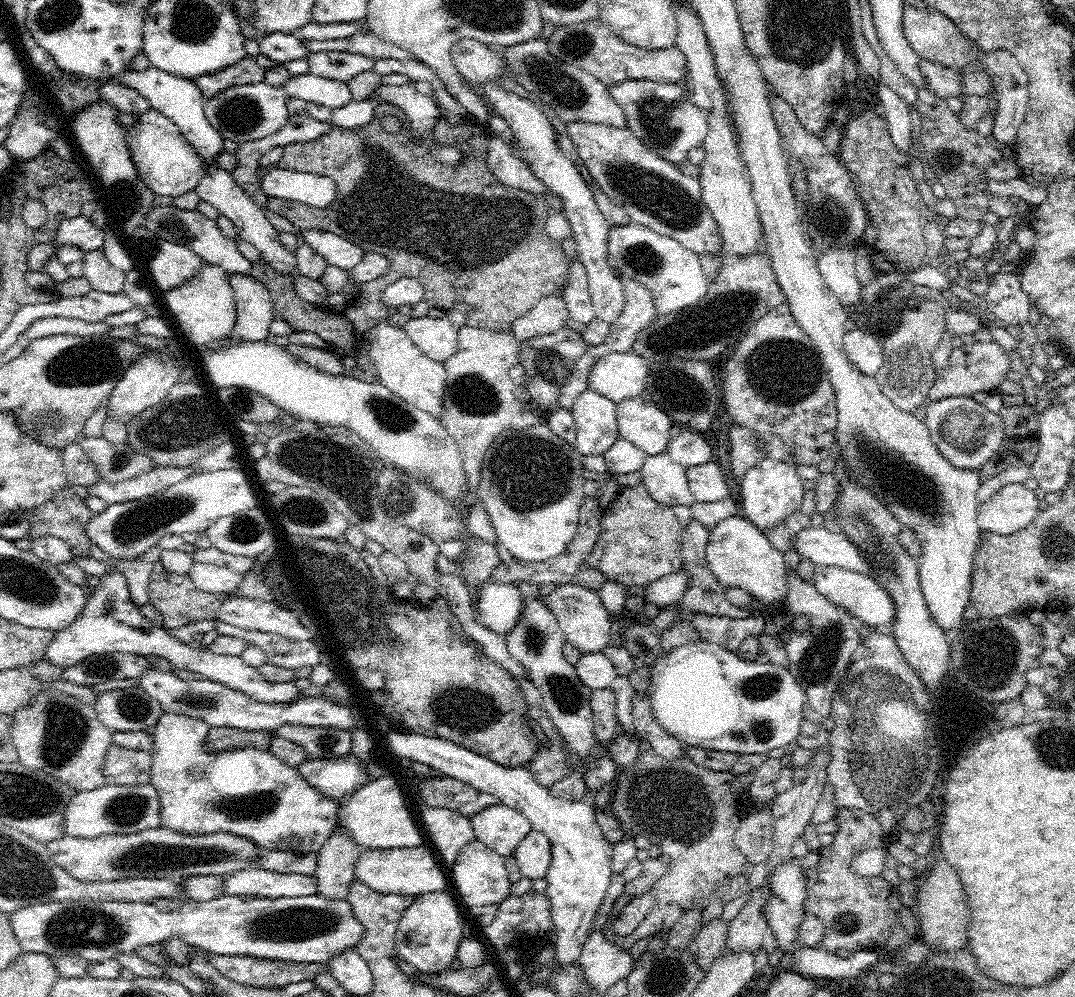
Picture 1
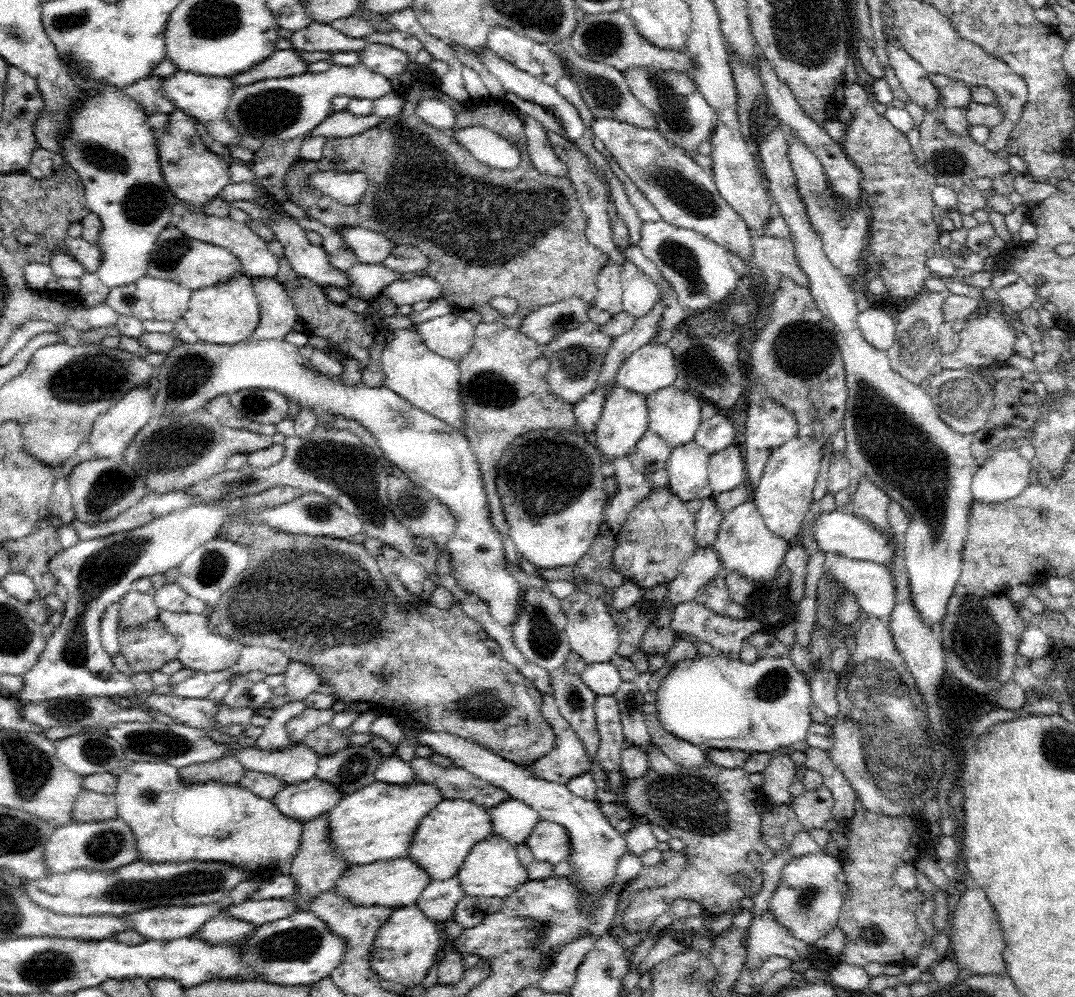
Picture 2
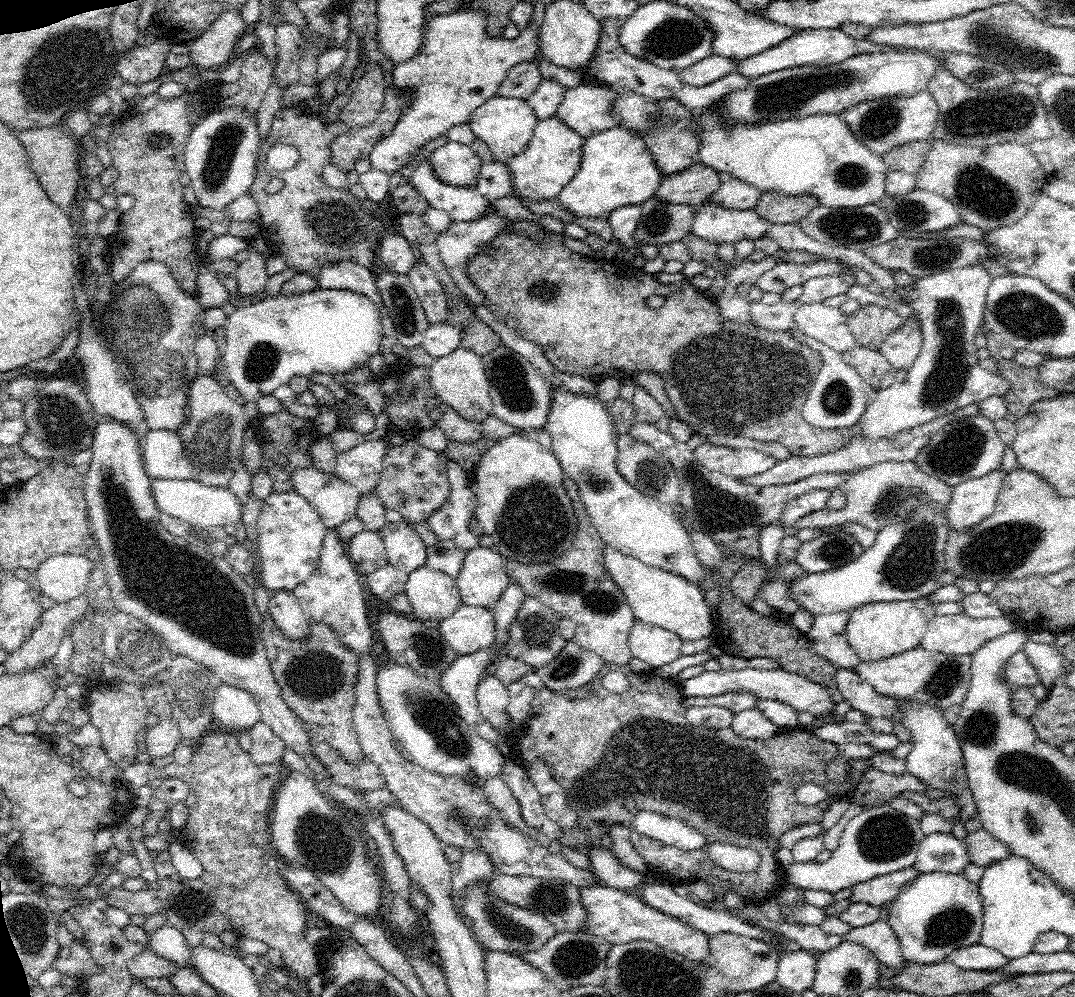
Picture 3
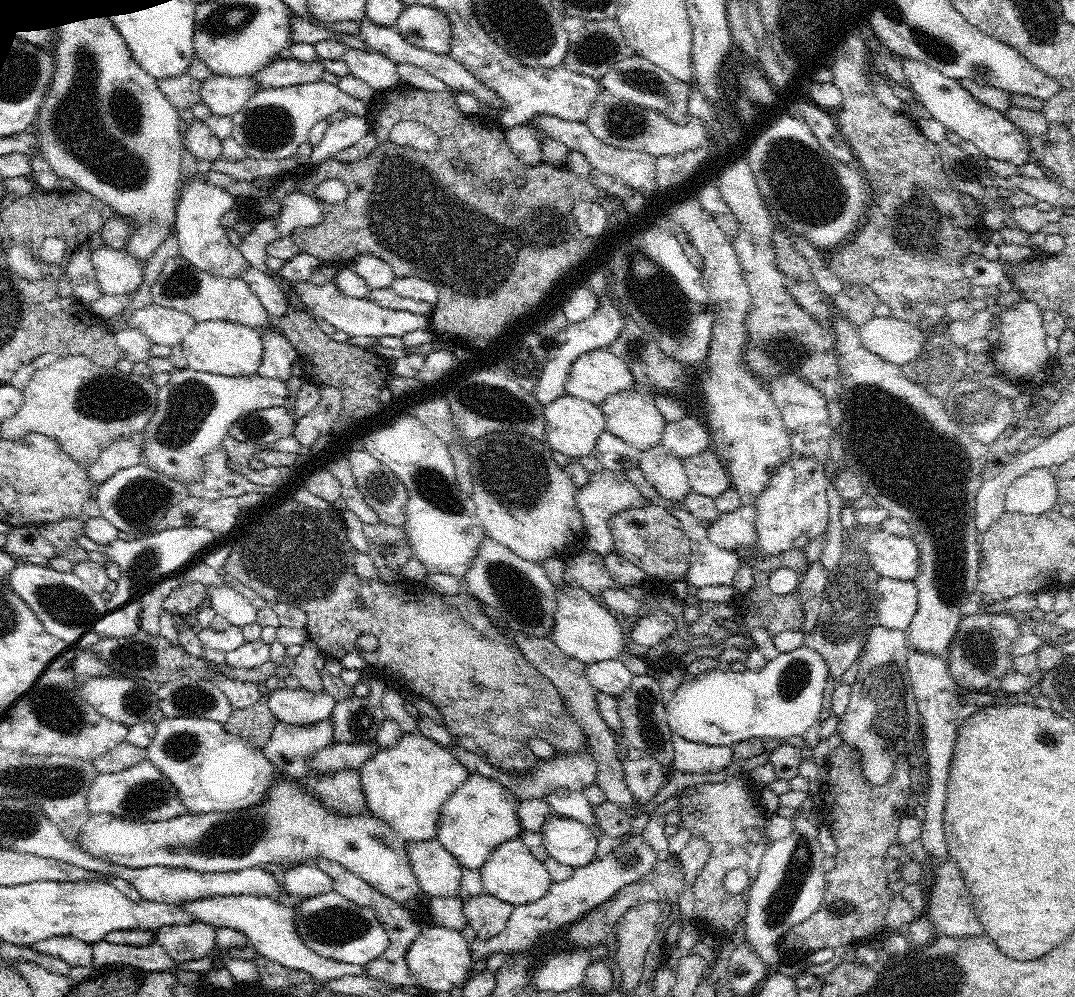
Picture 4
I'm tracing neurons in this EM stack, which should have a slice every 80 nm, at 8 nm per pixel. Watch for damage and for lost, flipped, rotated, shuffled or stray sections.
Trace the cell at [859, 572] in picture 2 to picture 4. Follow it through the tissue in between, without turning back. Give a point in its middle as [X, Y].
[897, 602]

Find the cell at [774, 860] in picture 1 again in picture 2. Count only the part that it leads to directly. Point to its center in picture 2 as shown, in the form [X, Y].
[813, 809]

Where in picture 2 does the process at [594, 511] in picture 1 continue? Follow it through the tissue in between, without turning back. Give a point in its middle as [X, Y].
[596, 566]

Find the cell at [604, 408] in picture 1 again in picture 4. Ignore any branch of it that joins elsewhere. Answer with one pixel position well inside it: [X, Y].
[572, 421]

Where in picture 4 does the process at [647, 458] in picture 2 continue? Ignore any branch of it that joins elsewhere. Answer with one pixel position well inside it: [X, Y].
[614, 454]

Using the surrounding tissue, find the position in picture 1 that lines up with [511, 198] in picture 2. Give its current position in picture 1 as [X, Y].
[478, 206]

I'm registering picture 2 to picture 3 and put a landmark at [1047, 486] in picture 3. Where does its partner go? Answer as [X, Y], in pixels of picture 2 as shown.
[38, 434]

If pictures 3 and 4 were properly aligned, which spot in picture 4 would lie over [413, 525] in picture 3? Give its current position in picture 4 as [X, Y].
[651, 493]

